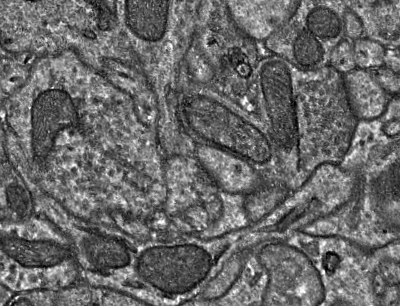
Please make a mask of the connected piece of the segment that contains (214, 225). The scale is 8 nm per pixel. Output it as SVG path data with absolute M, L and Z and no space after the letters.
M220 189L220 191L217 194L217 197L221 200L222 203L222 212L220 217L216 221L212 222L210 226L205 230L203 230L202 232L191 235L197 235L201 239L208 240L221 237L229 232L246 228L248 225L253 224L250 223L245 211L244 207L245 195L237 193L229 193Z

